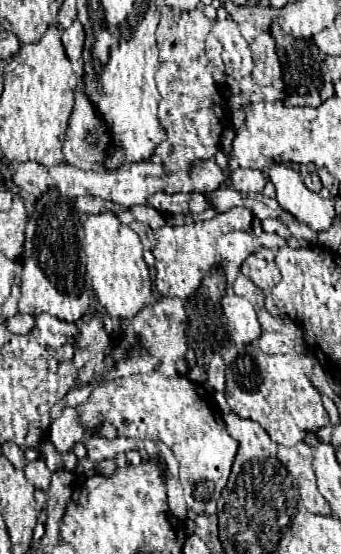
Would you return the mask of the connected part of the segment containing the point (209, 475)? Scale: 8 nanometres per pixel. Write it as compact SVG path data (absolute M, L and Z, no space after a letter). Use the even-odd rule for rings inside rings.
M153 373L153 377L151 375L133 375L127 379L115 379L115 381L97 385L95 391L91 393L89 401L79 405L77 411L79 411L79 419L81 419L83 427L95 427L103 421L109 421L111 425L117 427L119 435L123 435L123 437L129 437L135 441L137 441L137 437L139 437L139 441L157 439L157 441L165 443L181 465L179 481L181 481L181 487L185 493L187 509L195 515L209 515L209 513L217 511L217 497L221 493L221 487L229 479L231 465L239 451L239 443L225 431L223 419L211 399L211 395L203 387L193 383L189 377L163 377L159 373Z

